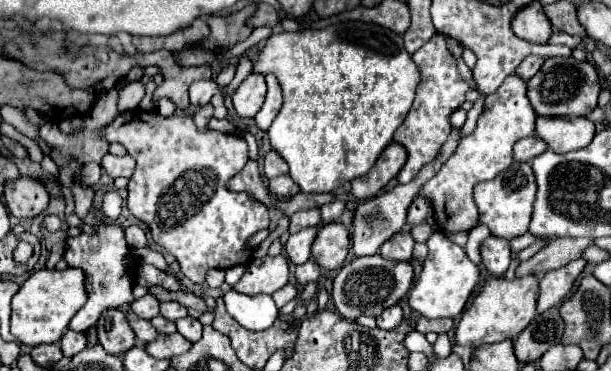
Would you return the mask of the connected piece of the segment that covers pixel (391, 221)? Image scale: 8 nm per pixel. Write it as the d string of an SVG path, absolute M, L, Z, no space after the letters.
M452 130L450 136L448 136L448 142L446 142L444 148L440 150L440 156L436 156L436 160L428 162L428 164L418 172L418 176L416 176L410 184L404 184L404 186L398 184L398 186L386 190L384 194L366 200L364 204L360 204L360 206L356 208L356 212L354 212L354 234L352 234L352 240L354 240L352 248L354 248L354 254L356 254L356 256L376 254L378 248L380 248L388 238L392 238L394 232L398 232L398 230L406 224L406 214L408 214L408 208L410 208L412 200L418 196L420 188L422 188L432 176L436 176L436 172L442 168L442 164L448 160L448 156L452 156L452 152L454 152L456 146L458 146L458 138L460 138L460 136L458 136L458 130Z

